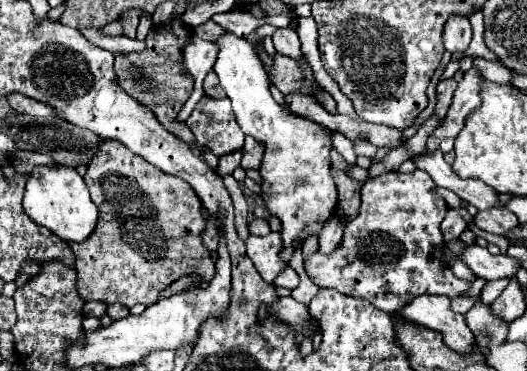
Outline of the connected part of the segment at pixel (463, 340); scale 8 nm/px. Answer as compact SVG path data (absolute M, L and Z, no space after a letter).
M415 297L405 309L397 311L397 315L439 331L443 335L445 345L449 345L449 349L457 351L459 355L473 353L473 333L467 327L465 317L451 311L449 297Z

